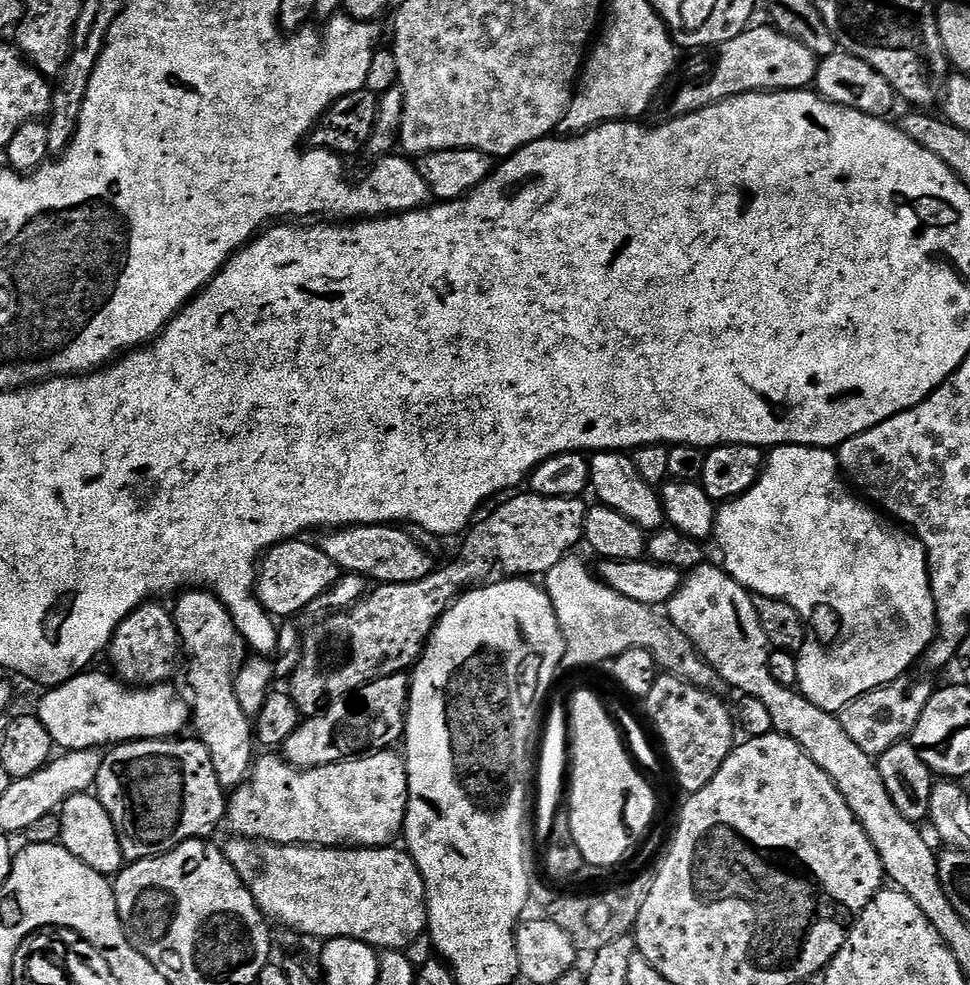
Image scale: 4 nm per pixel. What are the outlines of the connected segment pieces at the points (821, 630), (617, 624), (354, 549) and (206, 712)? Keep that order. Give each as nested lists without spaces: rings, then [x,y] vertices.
[[[781,444],[773,447],[767,453],[764,467],[761,468],[755,484],[751,484],[742,495],[734,496],[731,500],[719,505],[716,514],[714,540],[720,543],[720,552],[724,555],[722,562],[726,571],[741,586],[749,590],[756,590],[760,580],[752,568],[768,568],[767,595],[772,598],[787,600],[789,604],[793,604],[799,610],[801,616],[806,618],[804,645],[801,646],[796,656],[796,665],[798,666],[796,684],[800,695],[805,696],[811,704],[818,705],[822,710],[838,714],[851,700],[856,700],[862,694],[880,688],[883,684],[893,684],[895,680],[901,679],[907,673],[904,671],[923,654],[926,644],[928,642],[930,644],[935,635],[937,627],[936,597],[932,594],[928,549],[907,527],[893,522],[883,511],[877,510],[867,499],[861,498],[853,491],[849,481],[842,475],[840,461],[835,451],[826,448],[813,448],[811,444]]]
[[[565,558],[558,561],[546,573],[546,580],[548,580],[546,591],[556,611],[560,633],[564,639],[564,660],[567,663],[600,664],[603,660],[611,662],[616,659],[618,654],[622,654],[628,648],[649,648],[656,657],[657,665],[664,667],[665,664],[668,667],[665,669],[675,670],[681,677],[687,678],[691,683],[698,684],[702,688],[711,689],[713,687],[712,683],[718,680],[716,669],[701,659],[695,648],[691,646],[676,648],[682,643],[681,637],[663,619],[660,621],[656,617],[657,609],[655,607],[620,596],[612,588],[611,583],[604,581],[603,584],[582,561],[572,559]]]
[[[392,524],[341,526],[327,533],[328,537],[322,541],[322,547],[326,555],[345,573],[356,573],[357,576],[386,584],[413,584],[433,571],[434,564],[424,553],[423,546],[403,530],[408,531]]]
[[[211,590],[179,593],[174,619],[180,634],[182,656],[188,659],[188,684],[192,687],[190,708],[194,713],[195,735],[210,750],[214,772],[225,790],[235,790],[248,779],[254,763],[253,721],[242,710],[236,693],[236,644],[238,633],[228,607]]]

